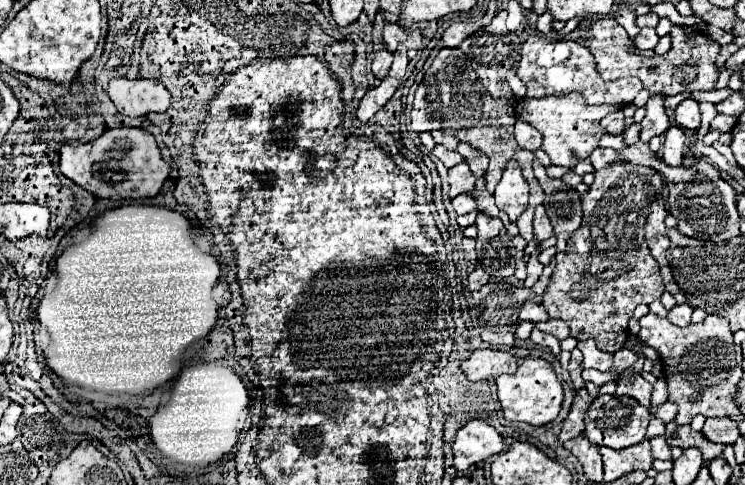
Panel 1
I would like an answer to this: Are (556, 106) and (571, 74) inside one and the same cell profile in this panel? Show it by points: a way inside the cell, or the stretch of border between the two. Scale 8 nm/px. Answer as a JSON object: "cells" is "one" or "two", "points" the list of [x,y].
{"cells":"two","points":[[525,98],[562,96],[576,92],[583,97],[583,100],[588,105],[602,106],[606,104],[622,107]]}

